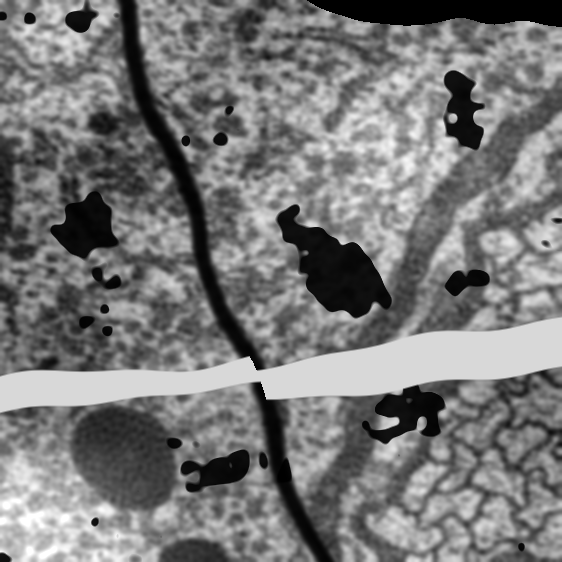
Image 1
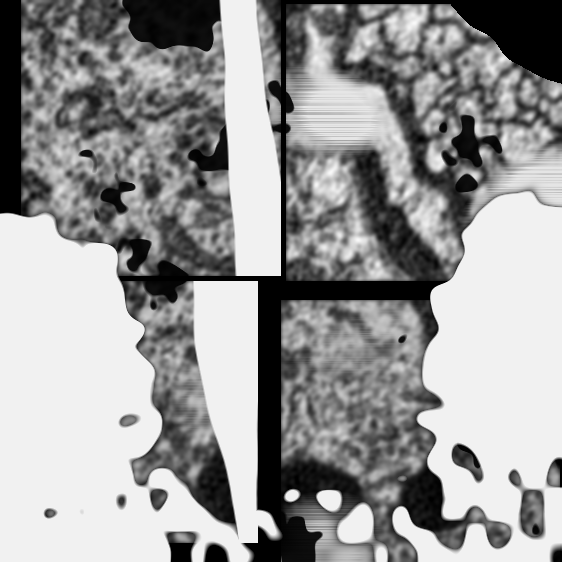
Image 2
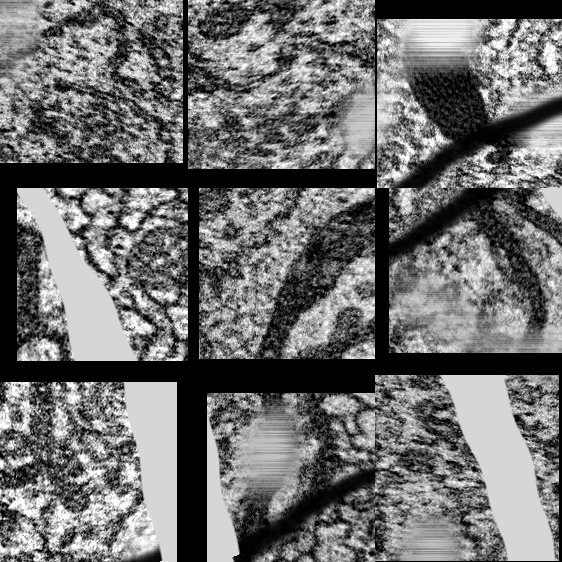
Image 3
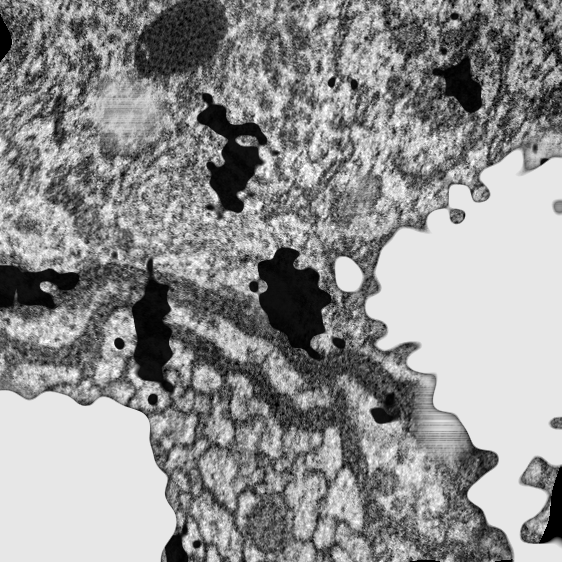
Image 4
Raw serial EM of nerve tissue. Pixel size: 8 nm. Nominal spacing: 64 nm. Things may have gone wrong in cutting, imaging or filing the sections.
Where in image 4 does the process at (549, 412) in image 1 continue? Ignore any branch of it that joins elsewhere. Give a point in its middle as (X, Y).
(227, 474)

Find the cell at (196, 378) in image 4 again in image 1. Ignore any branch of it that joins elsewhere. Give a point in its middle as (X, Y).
(439, 449)

